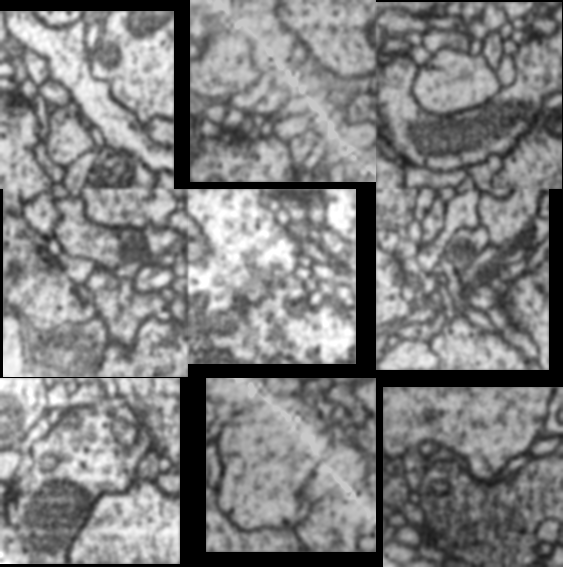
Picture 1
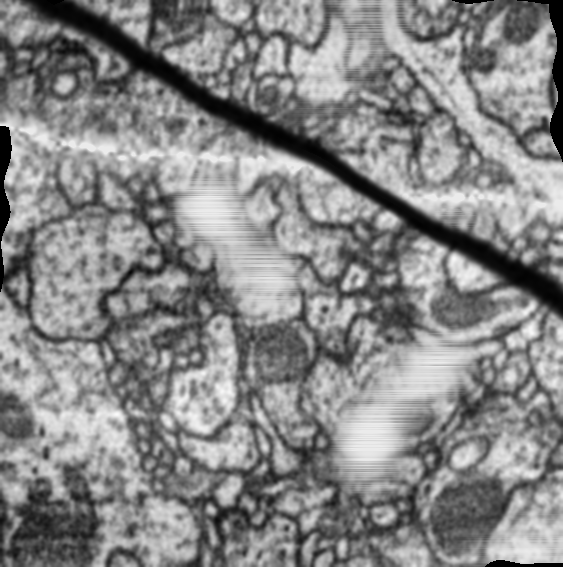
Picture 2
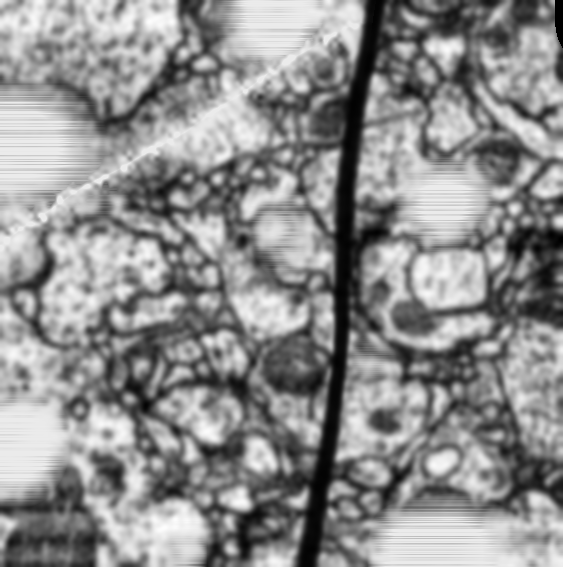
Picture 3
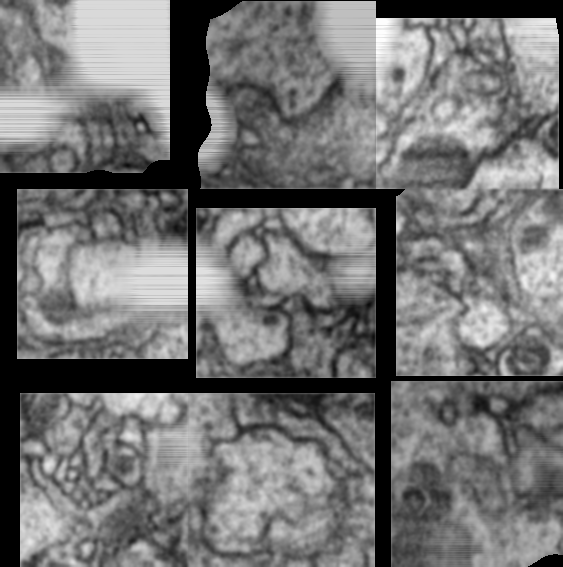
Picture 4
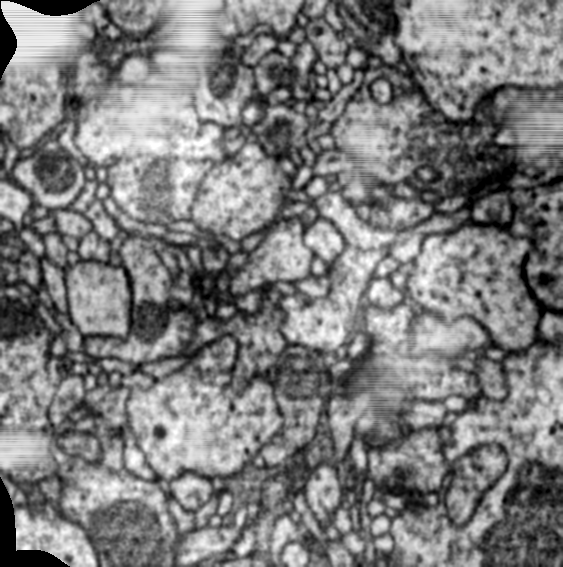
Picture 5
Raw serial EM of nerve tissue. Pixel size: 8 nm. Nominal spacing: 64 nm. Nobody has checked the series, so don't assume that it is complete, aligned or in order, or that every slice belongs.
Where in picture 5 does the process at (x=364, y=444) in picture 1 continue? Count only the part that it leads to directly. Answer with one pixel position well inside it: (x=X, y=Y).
(x=381, y=293)

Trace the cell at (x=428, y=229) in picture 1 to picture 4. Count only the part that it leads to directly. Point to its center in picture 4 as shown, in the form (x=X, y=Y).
(x=105, y=482)

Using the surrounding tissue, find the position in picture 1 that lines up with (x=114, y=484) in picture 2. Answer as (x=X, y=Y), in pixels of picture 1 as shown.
(x=272, y=294)

